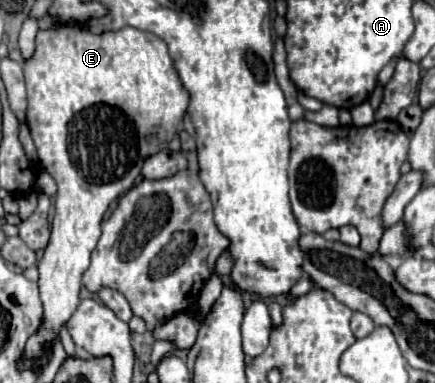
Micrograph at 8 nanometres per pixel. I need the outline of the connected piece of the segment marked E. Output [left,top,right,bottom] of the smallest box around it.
[23,26,189,356]

